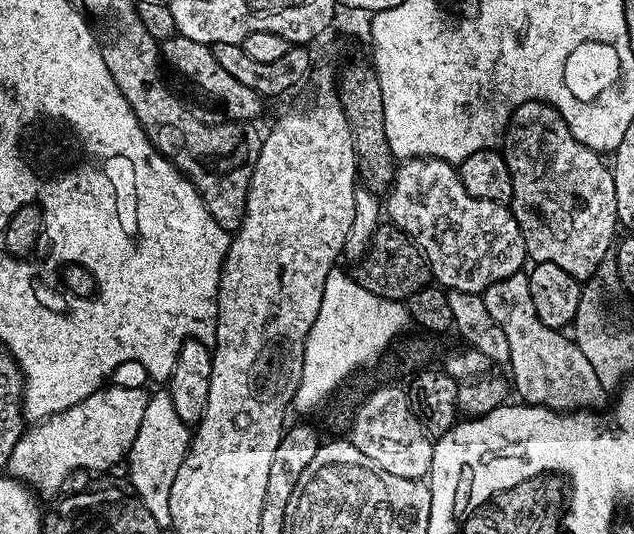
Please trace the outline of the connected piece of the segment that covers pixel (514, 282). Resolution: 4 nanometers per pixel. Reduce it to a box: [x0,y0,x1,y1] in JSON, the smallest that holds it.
[481,272,604,412]

